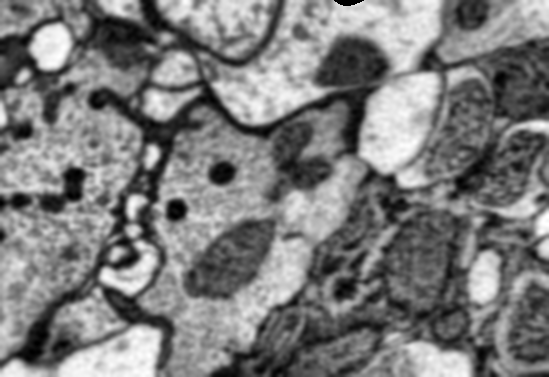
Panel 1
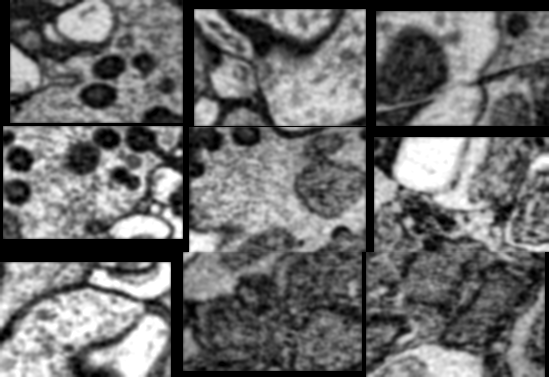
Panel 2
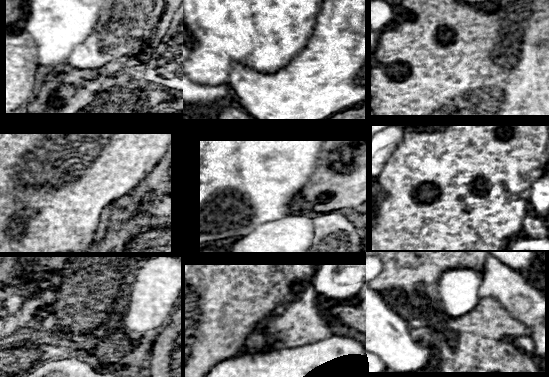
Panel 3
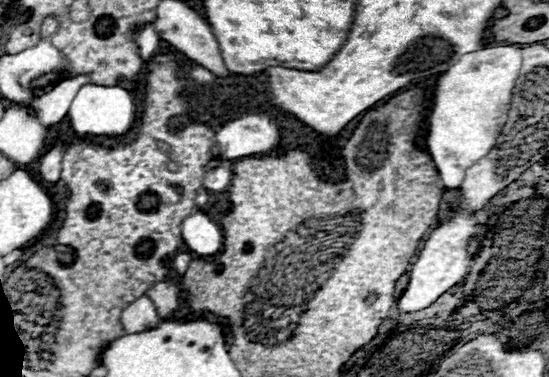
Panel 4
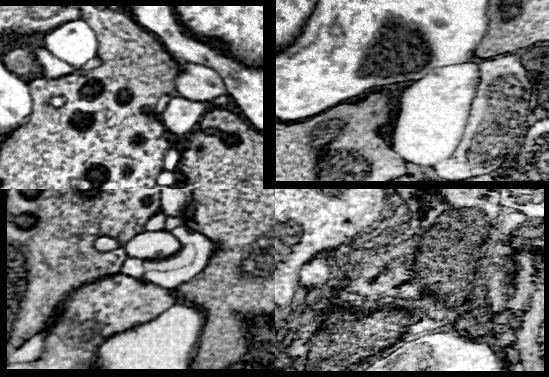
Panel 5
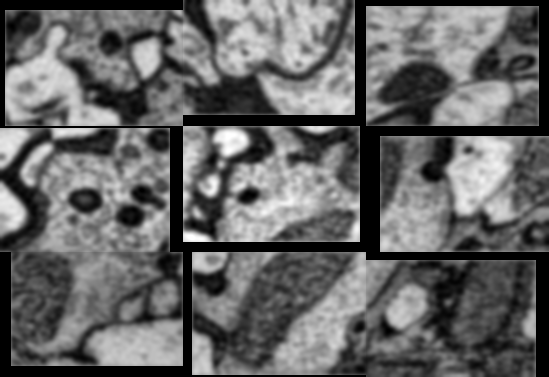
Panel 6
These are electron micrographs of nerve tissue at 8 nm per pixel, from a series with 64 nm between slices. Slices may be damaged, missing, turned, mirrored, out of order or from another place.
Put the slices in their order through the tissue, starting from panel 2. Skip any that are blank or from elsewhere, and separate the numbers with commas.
2, 5, 1, 3, 6, 4

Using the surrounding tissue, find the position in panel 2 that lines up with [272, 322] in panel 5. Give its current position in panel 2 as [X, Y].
[246, 328]

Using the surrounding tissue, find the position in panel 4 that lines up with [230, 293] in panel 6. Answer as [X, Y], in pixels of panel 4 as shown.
[236, 276]

